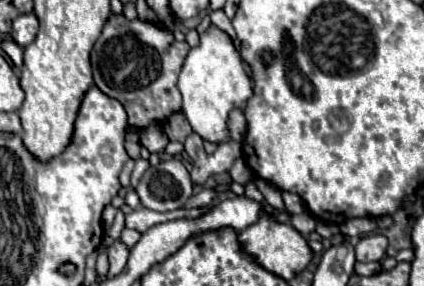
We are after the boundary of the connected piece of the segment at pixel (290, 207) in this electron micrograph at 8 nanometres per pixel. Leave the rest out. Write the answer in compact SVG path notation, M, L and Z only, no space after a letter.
M282 194L282 198L284 198L286 210L288 210L290 216L296 216L296 214L304 212L304 202L296 194Z

